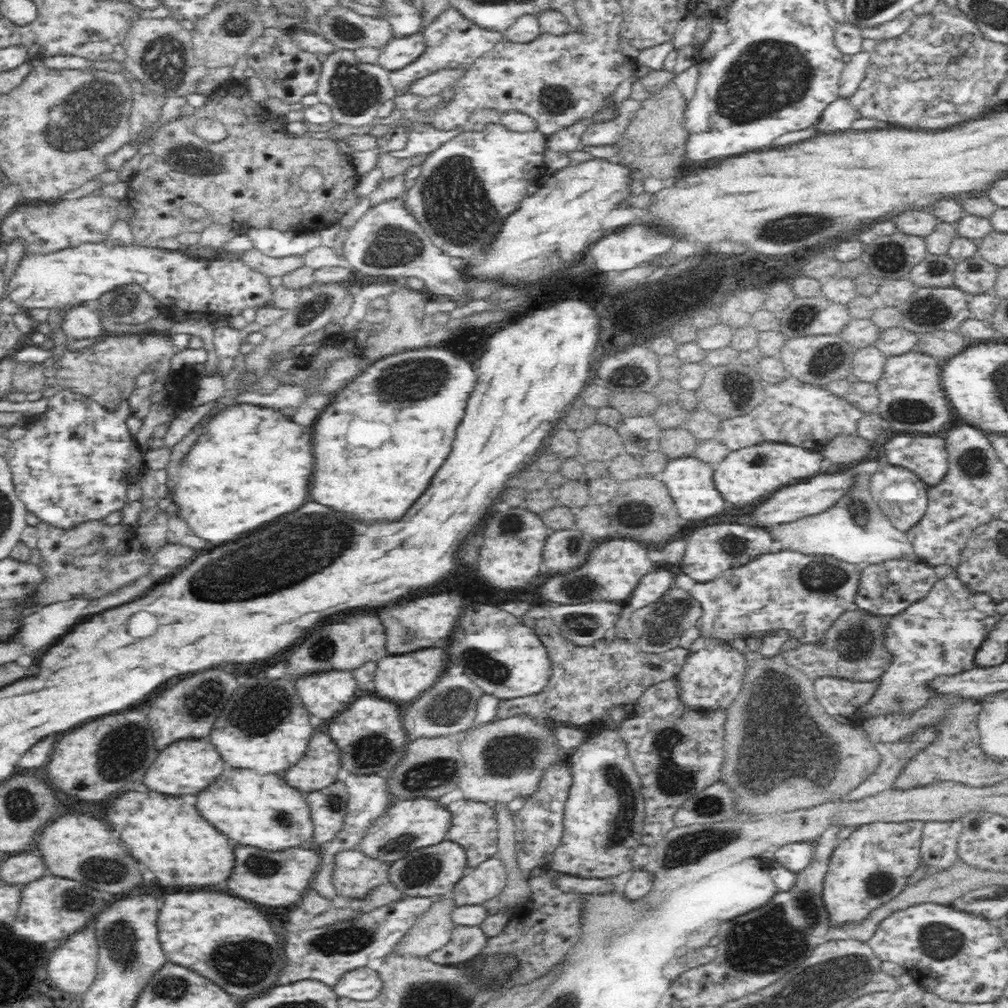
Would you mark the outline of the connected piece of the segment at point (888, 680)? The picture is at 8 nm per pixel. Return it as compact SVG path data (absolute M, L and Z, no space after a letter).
M954 573L938 579L926 597L910 604L906 610L889 617L886 628L884 628L883 643L886 651L890 653L890 664L880 677L881 686L877 690L876 696L862 708L863 716L860 719L876 716L882 712L891 712L892 709L898 708L898 703L895 702L898 698L904 700L905 708L908 711L922 708L926 704L926 700L936 696L935 692L928 689L928 685L926 685L932 678L958 674L974 667L976 650L980 648L980 644L986 640L995 624L1002 618L1002 614L997 611L997 604L998 602L988 594L970 591L965 586L965 582Z

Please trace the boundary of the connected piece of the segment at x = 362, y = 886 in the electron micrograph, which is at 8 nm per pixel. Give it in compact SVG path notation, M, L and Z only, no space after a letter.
M361 850L341 852L336 858L334 883L337 894L345 897L366 898L369 892L389 882L392 863L370 857Z

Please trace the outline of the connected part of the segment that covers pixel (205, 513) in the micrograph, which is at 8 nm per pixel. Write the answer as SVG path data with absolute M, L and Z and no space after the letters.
M240 403L224 407L223 411L205 422L190 443L179 468L180 478L175 484L173 512L178 504L178 516L188 522L192 532L214 546L228 544L248 532L260 530L276 518L298 510L308 502L310 478L314 472L312 436L310 428L300 428L290 422L283 410Z

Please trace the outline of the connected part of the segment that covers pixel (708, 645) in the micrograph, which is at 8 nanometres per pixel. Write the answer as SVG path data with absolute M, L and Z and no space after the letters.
M697 638L689 648L689 658L676 678L684 688L685 704L701 708L727 708L737 698L745 684L748 664L745 651L741 652L724 641L714 638Z

